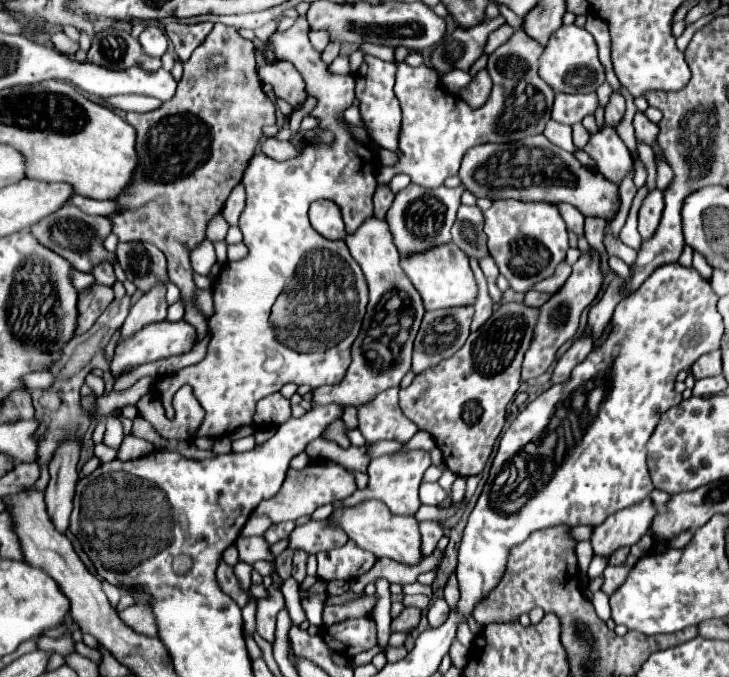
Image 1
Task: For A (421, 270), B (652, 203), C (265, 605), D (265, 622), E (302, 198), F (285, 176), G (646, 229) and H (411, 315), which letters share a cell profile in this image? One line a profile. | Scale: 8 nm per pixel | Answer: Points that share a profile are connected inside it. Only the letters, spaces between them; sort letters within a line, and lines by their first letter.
A
B G
C D
E F
H

